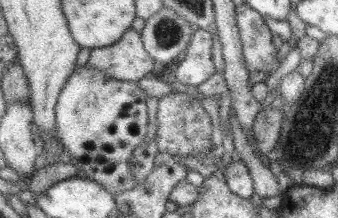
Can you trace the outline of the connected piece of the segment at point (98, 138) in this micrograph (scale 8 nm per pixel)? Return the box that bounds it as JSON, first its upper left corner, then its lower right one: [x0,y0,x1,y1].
[55,64,148,194]

